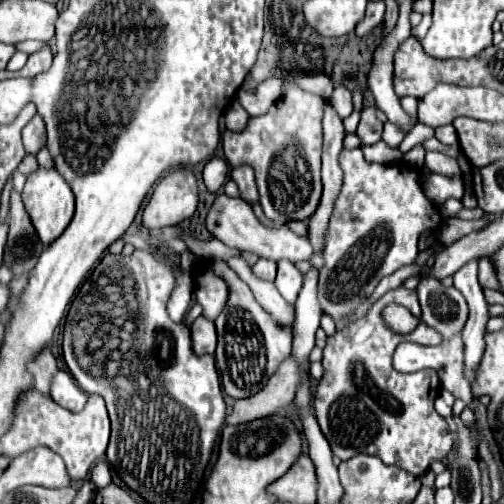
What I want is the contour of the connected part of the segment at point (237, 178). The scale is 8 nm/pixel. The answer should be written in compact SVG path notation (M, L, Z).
M236 166L230 172L230 178L238 184L238 188L242 190L242 198L246 200L258 200L258 192L256 192L256 182L254 182L254 170L250 166Z

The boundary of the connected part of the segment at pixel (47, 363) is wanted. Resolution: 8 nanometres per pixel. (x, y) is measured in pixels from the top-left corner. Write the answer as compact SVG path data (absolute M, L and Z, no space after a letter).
M42 348L42 352L38 352L30 362L28 362L28 372L34 378L34 388L38 388L38 392L48 394L50 392L50 378L56 372L56 358L52 356L50 348Z

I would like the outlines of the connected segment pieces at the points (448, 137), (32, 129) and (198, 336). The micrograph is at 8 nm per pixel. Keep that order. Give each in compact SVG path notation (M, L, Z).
M452 124L438 128L438 130L436 130L436 138L438 138L442 144L458 144L458 136L456 136L456 130L454 130Z
M34 114L34 118L28 122L28 126L22 132L22 140L24 140L26 152L30 154L36 154L46 144L46 124L42 116Z
M200 316L194 324L192 324L192 350L198 356L204 354L214 354L216 348L216 328L212 320L206 320L204 316Z

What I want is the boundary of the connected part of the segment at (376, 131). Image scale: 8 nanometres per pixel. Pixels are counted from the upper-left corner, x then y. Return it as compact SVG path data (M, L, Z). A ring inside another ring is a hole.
M364 108L362 110L356 134L360 136L362 144L376 144L382 138L382 122L376 118L374 108Z

